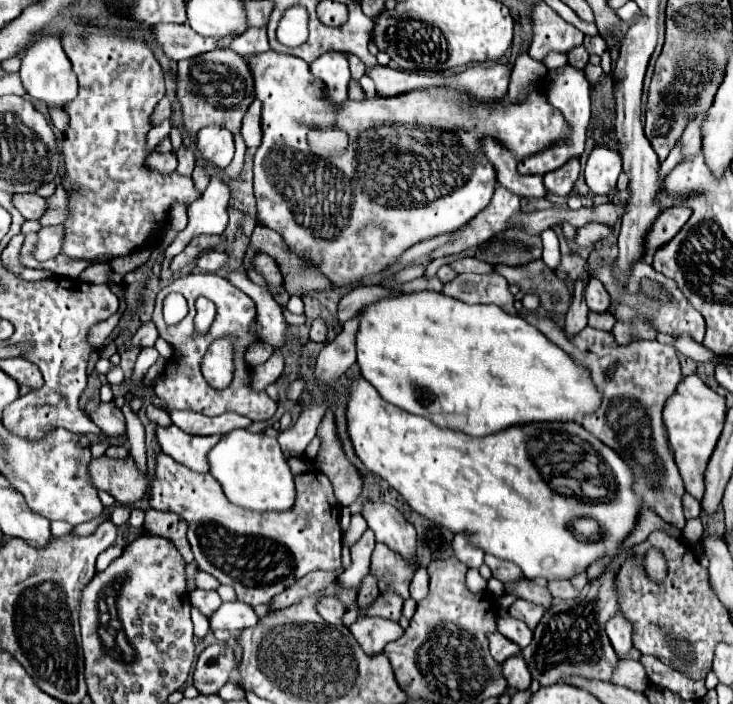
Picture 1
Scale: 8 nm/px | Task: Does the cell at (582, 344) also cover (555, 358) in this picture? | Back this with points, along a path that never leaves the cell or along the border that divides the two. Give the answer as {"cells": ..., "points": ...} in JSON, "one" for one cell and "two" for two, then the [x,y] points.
{"cells":"two","points":[[534,325],[549,341],[558,345],[575,363],[578,363],[580,368],[584,368],[586,372],[589,372],[590,380],[593,380],[594,383]]}

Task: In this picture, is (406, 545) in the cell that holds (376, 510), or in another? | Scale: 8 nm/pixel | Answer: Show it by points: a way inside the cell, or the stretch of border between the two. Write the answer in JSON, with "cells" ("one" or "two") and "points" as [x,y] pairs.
{"cells":"one","points":[[400,541]]}

